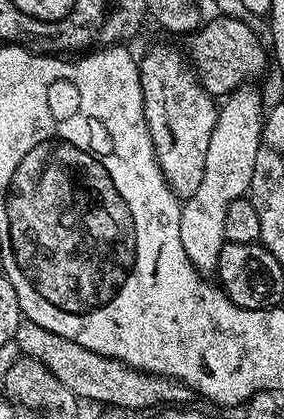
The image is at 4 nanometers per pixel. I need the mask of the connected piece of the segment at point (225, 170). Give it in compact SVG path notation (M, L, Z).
M253 87L236 89L220 102L215 131L211 131L211 143L207 146L207 164L203 166L203 180L199 183L195 195L184 198L181 206L179 239L183 239L183 249L187 251L187 257L193 261L193 266L205 275L216 270L217 256L226 243L227 207L231 207L231 203L242 200L249 193L251 179L255 175L255 159L259 155L267 108L261 101L260 92L256 88L249 88Z

